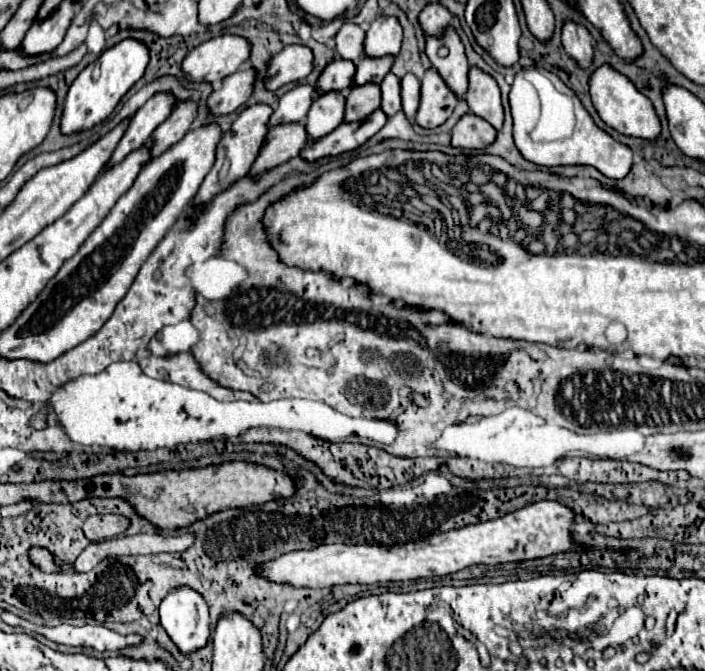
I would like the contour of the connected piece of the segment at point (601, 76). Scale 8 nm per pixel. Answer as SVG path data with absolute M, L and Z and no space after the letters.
M603 64L599 66L591 78L589 78L589 94L591 94L591 100L593 100L593 106L597 108L601 120L615 128L617 132L621 134L627 134L627 136L637 136L637 138L647 138L647 140L653 140L659 136L661 132L661 124L659 124L659 118L653 110L653 104L651 100L641 94L635 84L621 72L617 72L615 68L611 68L609 64Z

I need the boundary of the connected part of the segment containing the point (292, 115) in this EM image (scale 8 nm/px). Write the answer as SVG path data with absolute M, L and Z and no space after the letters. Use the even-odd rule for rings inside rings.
M299 84L293 90L285 92L279 98L279 106L271 116L271 126L305 120L309 112L309 104L313 104L313 96L315 96L315 90L311 84Z

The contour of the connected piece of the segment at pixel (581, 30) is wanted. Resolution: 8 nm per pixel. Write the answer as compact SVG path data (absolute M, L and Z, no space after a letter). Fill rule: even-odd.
M573 20L563 22L561 42L565 52L575 58L581 66L589 66L593 58L593 46L591 46L591 34L585 26L575 24Z

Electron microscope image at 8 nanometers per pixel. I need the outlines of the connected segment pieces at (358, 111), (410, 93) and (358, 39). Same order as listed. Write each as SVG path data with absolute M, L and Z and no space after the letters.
M379 84L351 86L349 88L349 94L347 94L345 122L365 120L379 106L381 106L381 90L379 90Z
M407 74L401 78L401 98L403 98L403 112L407 114L409 120L415 118L417 108L419 108L419 98L421 98L421 82L417 80L415 74Z
M343 24L343 28L337 32L335 36L335 50L339 54L339 58L357 62L363 56L363 42L365 42L365 32L361 26L357 24Z

